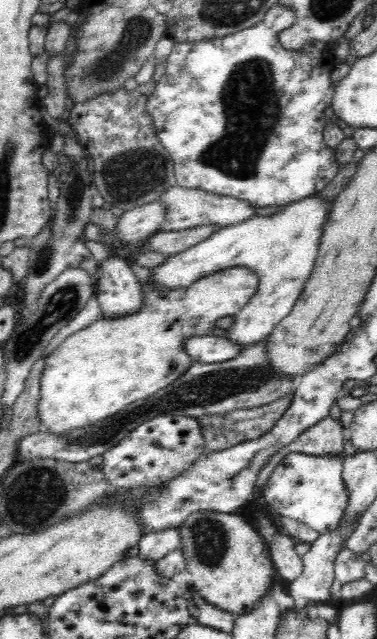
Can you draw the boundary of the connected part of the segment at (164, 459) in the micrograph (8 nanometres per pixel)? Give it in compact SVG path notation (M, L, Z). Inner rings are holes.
M156 415L140 423L132 432L102 455L100 468L110 487L133 489L164 485L187 471L209 447L196 418L176 415Z

